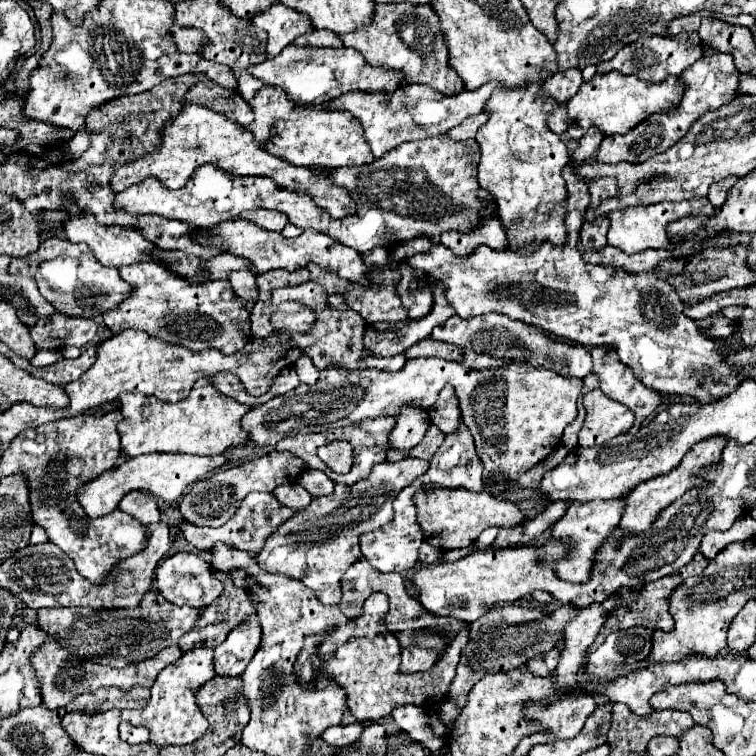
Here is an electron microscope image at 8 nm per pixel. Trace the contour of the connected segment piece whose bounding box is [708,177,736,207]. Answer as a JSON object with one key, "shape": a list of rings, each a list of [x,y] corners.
{"shape":[[[726,177],[724,181],[716,181],[716,183],[712,183],[710,185],[710,191],[708,191],[708,199],[710,199],[710,203],[714,205],[714,207],[720,207],[722,203],[724,203],[724,199],[726,199],[726,193],[728,193],[728,189],[734,185],[734,177]]]}

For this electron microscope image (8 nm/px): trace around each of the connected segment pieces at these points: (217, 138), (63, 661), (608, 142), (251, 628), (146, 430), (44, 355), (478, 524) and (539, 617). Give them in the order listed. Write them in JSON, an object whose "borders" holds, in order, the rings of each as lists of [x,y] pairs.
{"borders":[[[[192,103],[182,105],[176,119],[168,119],[168,123],[164,123],[164,131],[160,133],[160,147],[158,149],[154,149],[152,153],[144,153],[142,157],[128,159],[112,173],[110,187],[114,193],[118,193],[118,191],[124,191],[126,187],[140,183],[142,179],[154,175],[166,187],[180,189],[186,185],[186,181],[192,177],[192,173],[206,163],[212,163],[212,165],[216,165],[224,171],[230,171],[234,175],[264,175],[264,177],[272,177],[280,187],[294,189],[294,191],[308,191],[312,195],[312,199],[316,201],[316,205],[326,209],[334,219],[342,219],[342,217],[352,215],[356,211],[356,205],[350,199],[348,191],[332,185],[322,173],[304,169],[304,167],[296,167],[280,157],[266,153],[254,141],[252,133],[246,127],[240,127],[238,123],[230,123],[224,115],[214,113],[214,111],[200,107],[200,105],[192,105]]],[[[46,635],[46,641],[32,653],[32,659],[28,659],[32,663],[34,675],[40,681],[40,691],[42,691],[42,705],[56,709],[56,707],[66,707],[70,701],[74,701],[78,695],[88,693],[88,691],[96,691],[100,687],[118,687],[124,691],[130,691],[134,687],[152,687],[152,683],[156,681],[156,675],[170,663],[174,663],[183,652],[178,644],[162,649],[160,653],[156,653],[152,659],[144,659],[140,663],[122,667],[122,669],[114,669],[114,667],[104,667],[104,665],[96,665],[90,661],[82,661],[82,659],[72,659],[72,655],[68,655],[68,651],[64,647],[60,647],[60,641],[52,635]]],[[[726,53],[700,57],[692,67],[688,67],[680,75],[680,79],[684,79],[684,87],[688,87],[680,105],[676,105],[672,111],[650,115],[648,119],[640,121],[626,135],[604,137],[604,141],[598,149],[598,161],[600,163],[622,163],[622,161],[642,163],[642,161],[646,161],[658,153],[664,153],[668,147],[678,143],[688,133],[692,121],[700,119],[700,115],[704,115],[706,111],[716,111],[716,109],[724,107],[726,103],[730,103],[732,99],[736,99],[740,95],[738,93],[740,71],[736,71],[732,55],[726,55]]],[[[258,621],[244,623],[232,629],[226,641],[214,649],[216,673],[226,677],[240,677],[260,645],[260,635],[262,631]]],[[[208,377],[198,379],[190,395],[180,403],[164,403],[156,397],[124,393],[120,397],[120,411],[124,421],[118,423],[118,435],[122,453],[126,457],[136,457],[142,453],[218,455],[228,447],[244,445],[248,439],[246,431],[240,427],[240,419],[248,407],[216,391]]],[[[56,349],[56,351],[38,351],[30,363],[36,365],[36,367],[48,367],[48,365],[56,363],[60,357],[62,357],[60,349]]],[[[426,487],[424,491],[416,491],[416,507],[418,507],[418,523],[422,527],[426,543],[438,549],[468,547],[490,525],[514,527],[524,523],[524,513],[518,509],[518,505],[496,499],[486,491],[478,493],[478,491],[464,491],[464,489]]],[[[516,605],[492,607],[486,615],[482,615],[480,619],[472,623],[470,641],[460,655],[456,677],[450,685],[450,693],[448,693],[450,699],[458,703],[460,707],[464,707],[468,691],[482,675],[510,671],[526,663],[528,659],[556,647],[558,641],[562,639],[564,623],[570,621],[572,617],[574,617],[572,605],[560,605],[554,609],[552,615],[546,615],[540,609],[528,609],[528,607],[516,607]]]]}

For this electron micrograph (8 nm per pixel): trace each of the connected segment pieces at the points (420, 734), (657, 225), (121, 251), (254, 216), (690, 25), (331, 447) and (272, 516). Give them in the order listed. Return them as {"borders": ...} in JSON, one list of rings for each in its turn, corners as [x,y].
{"borders":[[[[416,705],[396,707],[396,711],[392,711],[392,717],[402,731],[410,733],[410,739],[424,743],[430,751],[438,751],[440,747],[444,747],[446,739],[432,735],[432,731],[428,727],[426,713],[422,707],[416,707]]],[[[690,199],[680,203],[656,203],[646,207],[628,207],[620,211],[612,211],[610,217],[610,229],[608,229],[608,243],[626,251],[626,253],[638,253],[644,249],[666,249],[672,251],[672,243],[668,239],[668,223],[674,223],[676,219],[688,217],[688,215],[714,215],[714,207],[706,205],[708,199]]],[[[64,205],[62,209],[66,209],[70,213],[70,219],[64,223],[64,231],[66,231],[68,241],[86,243],[92,249],[94,257],[104,267],[122,267],[122,265],[132,265],[132,263],[138,263],[138,261],[156,261],[156,263],[164,265],[164,261],[160,261],[152,255],[154,247],[152,247],[152,243],[148,243],[148,239],[144,239],[144,235],[140,235],[140,231],[100,225],[90,211],[82,211],[76,205],[68,205],[68,207]]],[[[256,209],[256,211],[244,211],[240,213],[242,219],[248,219],[268,231],[282,231],[282,227],[288,223],[288,217],[280,211],[264,211],[264,209]]],[[[700,11],[700,13],[692,13],[692,15],[688,15],[688,17],[678,17],[678,19],[670,21],[670,25],[668,25],[668,35],[678,35],[678,33],[682,33],[682,31],[698,31],[700,21],[702,21],[704,17],[708,17],[708,15],[710,15],[710,11]]],[[[332,441],[318,449],[318,457],[336,473],[348,473],[353,465],[353,447],[347,441]]],[[[250,493],[250,495],[240,503],[238,513],[236,513],[226,525],[212,529],[212,527],[196,527],[196,525],[184,521],[184,523],[182,523],[182,533],[184,533],[184,537],[188,539],[188,543],[192,543],[192,545],[194,545],[196,549],[200,549],[200,551],[208,551],[208,549],[212,549],[216,543],[226,543],[226,545],[230,545],[230,547],[236,547],[236,549],[240,549],[240,551],[248,551],[248,553],[256,555],[256,553],[260,551],[260,547],[264,547],[266,537],[268,537],[280,523],[284,523],[286,519],[290,519],[292,513],[294,513],[294,511],[288,509],[288,507],[284,507],[284,505],[280,505],[280,503],[274,499],[272,493]]]]}

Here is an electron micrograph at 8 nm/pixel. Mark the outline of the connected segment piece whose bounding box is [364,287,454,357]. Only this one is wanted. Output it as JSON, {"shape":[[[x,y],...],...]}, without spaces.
{"shape":[[[444,287],[434,289],[434,307],[432,311],[420,319],[420,321],[398,321],[394,325],[390,323],[374,323],[366,329],[364,347],[370,349],[378,357],[390,357],[404,353],[412,343],[418,343],[420,339],[426,339],[432,329],[440,323],[444,323],[448,317],[454,315],[454,309],[448,305],[444,297]]]}

